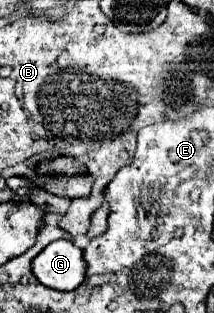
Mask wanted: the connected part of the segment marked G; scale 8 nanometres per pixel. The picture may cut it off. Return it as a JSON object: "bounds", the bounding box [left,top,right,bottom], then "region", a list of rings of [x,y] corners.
{"bounds":[32,241,86,291],"region":[[[54,241],[34,259],[32,273],[50,289],[74,291],[86,277],[84,253],[72,241]]]}

